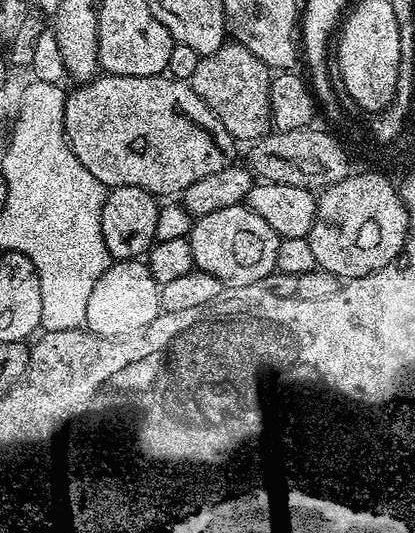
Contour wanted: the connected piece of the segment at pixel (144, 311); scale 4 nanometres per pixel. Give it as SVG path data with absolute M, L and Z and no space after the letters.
M121 259L113 262L98 281L92 294L87 309L87 330L109 341L132 337L128 335L150 326L159 315L162 315L161 288L161 284L152 276L152 270L148 268L147 262L140 259Z

